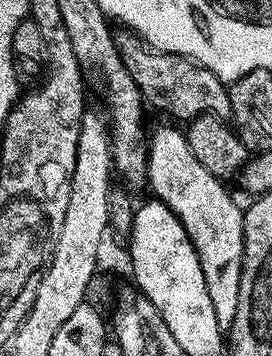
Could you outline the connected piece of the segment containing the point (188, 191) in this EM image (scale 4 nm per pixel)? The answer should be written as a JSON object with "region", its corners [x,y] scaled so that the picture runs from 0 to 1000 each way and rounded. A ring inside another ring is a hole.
{"region":[[[632,346],[559,362],[548,399],[548,480],[540,517],[563,525],[559,548],[596,562],[673,624],[695,674],[732,713],[732,747],[746,747],[746,781],[761,781],[761,826],[790,860],[790,893],[816,927],[857,916],[864,871],[879,865],[879,792],[893,781],[893,624],[890,576],[857,565],[827,531],[831,508],[776,489],[688,399],[676,368]]]}

